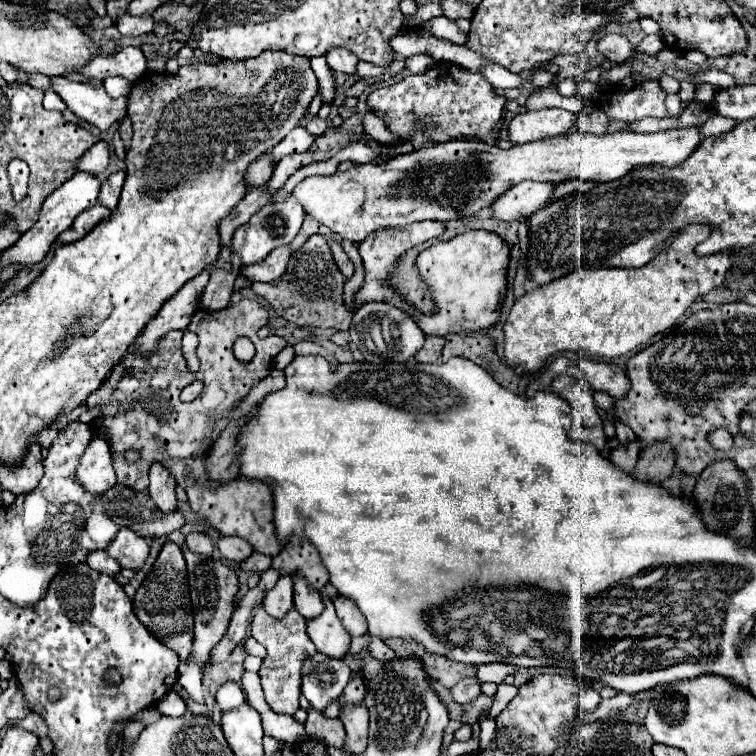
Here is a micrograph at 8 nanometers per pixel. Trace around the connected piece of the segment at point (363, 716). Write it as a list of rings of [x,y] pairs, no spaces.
[[[365,702],[359,704],[345,704],[339,714],[343,726],[345,726],[345,752],[359,754],[367,746],[367,724],[369,724],[369,714]]]

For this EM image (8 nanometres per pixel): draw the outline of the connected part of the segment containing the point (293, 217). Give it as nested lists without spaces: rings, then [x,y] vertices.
[[[289,194],[285,200],[279,200],[279,202],[269,200],[269,204],[259,208],[245,226],[237,228],[237,232],[233,236],[233,248],[231,250],[241,254],[245,266],[247,264],[257,264],[273,248],[289,244],[297,236],[297,232],[299,232],[299,228],[303,224],[303,218],[305,218],[305,210],[303,210],[303,206],[299,204],[299,200],[293,194]]]

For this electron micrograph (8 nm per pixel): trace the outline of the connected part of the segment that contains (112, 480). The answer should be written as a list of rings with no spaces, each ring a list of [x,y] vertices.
[[[93,436],[77,468],[77,478],[85,486],[85,490],[95,496],[101,496],[105,490],[117,484],[111,448],[103,436]]]

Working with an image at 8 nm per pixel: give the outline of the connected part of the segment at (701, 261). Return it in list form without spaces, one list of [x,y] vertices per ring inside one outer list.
[[[687,226],[681,236],[641,268],[597,268],[575,270],[545,286],[539,286],[515,300],[509,318],[505,322],[505,362],[509,366],[525,366],[527,372],[537,372],[545,366],[545,360],[563,350],[587,350],[595,356],[617,358],[633,352],[635,348],[649,344],[651,338],[663,336],[675,328],[685,310],[695,298],[711,292],[723,284],[725,274],[733,266],[731,252],[717,252],[713,256],[697,256],[695,246],[709,238],[707,226]]]

